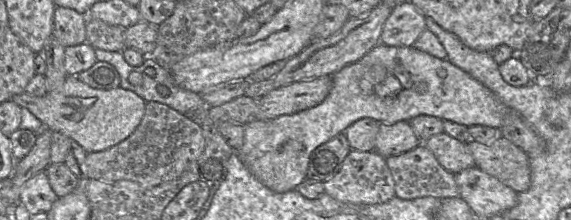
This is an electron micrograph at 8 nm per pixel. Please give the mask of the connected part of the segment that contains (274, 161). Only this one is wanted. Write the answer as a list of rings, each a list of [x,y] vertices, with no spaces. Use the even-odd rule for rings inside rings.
[[[379,43],[375,47],[373,47],[367,54],[365,54],[365,56],[361,60],[343,67],[338,72],[332,75],[332,87],[330,89],[330,92],[327,95],[327,97],[320,104],[312,108],[294,113],[294,114],[282,115],[277,118],[268,119],[268,120],[253,119],[249,121],[248,123],[246,123],[245,128],[244,128],[243,145],[236,152],[239,154],[243,163],[246,165],[246,167],[249,169],[249,171],[255,176],[255,178],[258,181],[260,181],[264,186],[266,186],[267,188],[269,188],[270,190],[276,193],[284,193],[284,192],[296,189],[297,186],[308,177],[309,158],[310,158],[310,154],[312,153],[314,149],[316,149],[321,144],[329,141],[331,138],[338,135],[339,133],[343,133],[352,123],[354,123],[355,121],[359,119],[368,117],[368,118],[372,118],[376,120],[379,123],[393,124],[399,121],[410,121],[411,119],[419,115],[428,115],[428,116],[438,117],[443,121],[448,120],[448,121],[452,121],[458,124],[462,124],[467,127],[472,126],[472,125],[482,125],[482,126],[489,126],[489,127],[499,129],[502,125],[502,121],[506,113],[509,111],[510,111],[510,108],[508,108],[496,94],[494,94],[491,90],[489,90],[486,86],[484,86],[478,80],[474,79],[468,73],[463,71],[459,67],[453,65],[451,62],[447,60],[447,58],[439,59],[437,57],[434,57],[426,52],[423,52],[415,48],[414,46],[408,46],[408,47],[406,46],[387,46],[382,43]],[[375,64],[383,65],[387,69],[387,72],[393,74],[399,80],[402,88],[401,88],[401,91],[398,93],[398,95],[394,97],[380,97],[374,93],[372,95],[367,95],[362,91],[362,89],[360,88],[360,80],[363,78],[364,73],[371,66]],[[418,82],[423,82],[426,84],[425,93],[423,94],[417,93],[412,88],[413,83],[418,83]]]

